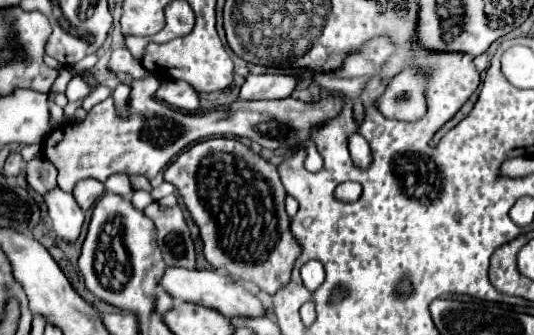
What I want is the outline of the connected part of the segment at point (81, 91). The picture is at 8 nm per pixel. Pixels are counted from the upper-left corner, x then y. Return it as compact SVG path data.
M74 77L74 79L68 83L68 89L66 89L68 101L78 101L80 97L86 97L88 93L90 93L90 87L88 87L80 77Z

